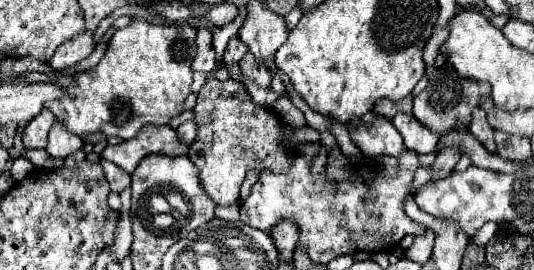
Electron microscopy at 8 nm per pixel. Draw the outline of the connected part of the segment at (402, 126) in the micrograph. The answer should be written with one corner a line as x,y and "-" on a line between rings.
396,114
392,118
392,124
396,126
396,130
400,132
400,136
404,138
404,144
408,150
414,150
418,154
428,154
434,152
438,142
440,142
440,134
434,134
432,130
428,130
426,126
422,126
414,116
410,114

